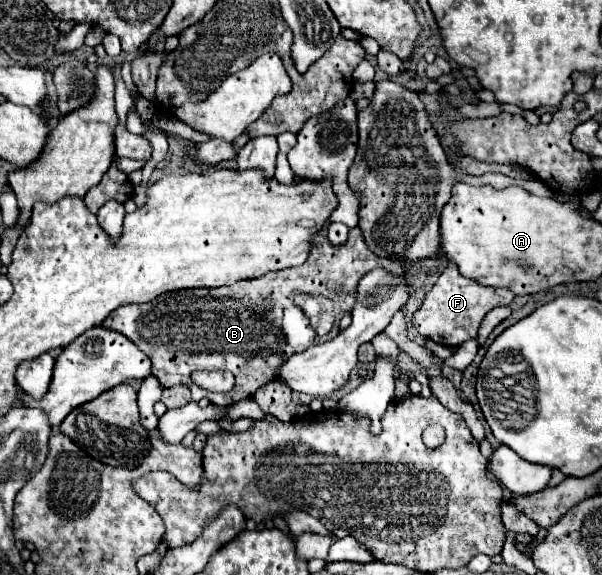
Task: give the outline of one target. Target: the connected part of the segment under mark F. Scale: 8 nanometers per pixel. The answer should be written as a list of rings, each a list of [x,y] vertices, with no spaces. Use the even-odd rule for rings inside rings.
[[[448,263],[434,287],[428,291],[420,309],[414,313],[412,325],[422,337],[428,337],[444,347],[460,347],[464,341],[470,341],[478,335],[478,327],[488,311],[498,305],[510,305],[512,299],[514,293],[510,289],[484,287],[468,277],[462,277],[456,263]]]

